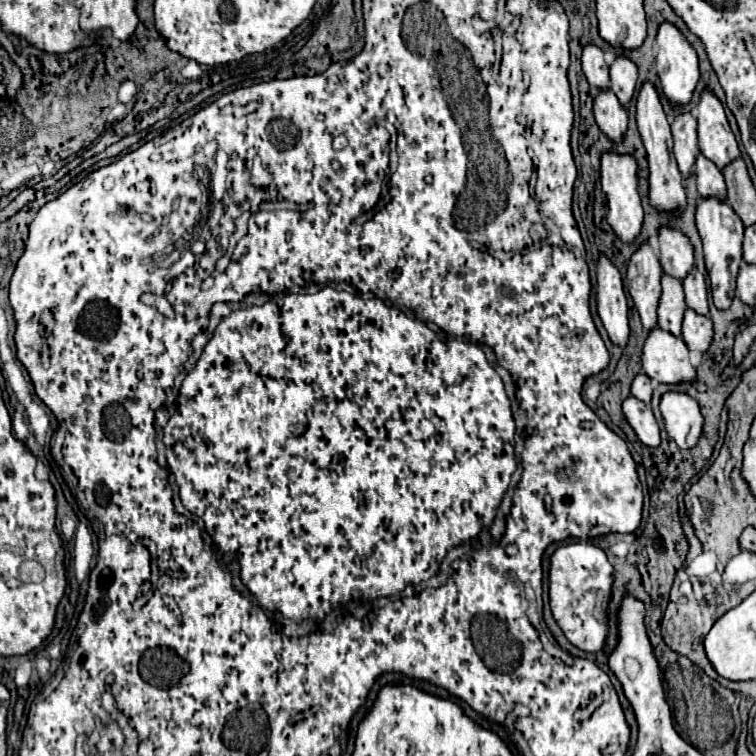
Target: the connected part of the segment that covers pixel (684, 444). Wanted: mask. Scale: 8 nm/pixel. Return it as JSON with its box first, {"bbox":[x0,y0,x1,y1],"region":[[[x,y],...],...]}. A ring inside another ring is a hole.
{"bbox":[661,393,703,449],"region":[[[665,393],[661,399],[661,415],[669,437],[681,449],[693,449],[703,433],[703,415],[693,397],[685,393]]]}

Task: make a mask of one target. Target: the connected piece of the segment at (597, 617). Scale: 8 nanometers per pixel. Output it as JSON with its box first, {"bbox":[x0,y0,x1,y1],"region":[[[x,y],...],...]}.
{"bbox":[549,541,613,653],"region":[[[579,541],[561,545],[553,553],[549,573],[549,603],[557,625],[577,649],[587,653],[597,653],[603,649],[609,635],[607,605],[612,587],[613,565],[599,547]]]}

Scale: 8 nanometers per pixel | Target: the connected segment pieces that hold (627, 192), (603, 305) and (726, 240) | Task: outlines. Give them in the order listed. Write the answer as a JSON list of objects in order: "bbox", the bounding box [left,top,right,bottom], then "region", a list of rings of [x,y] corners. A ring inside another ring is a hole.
[{"bbox":[601,153,643,243],"region":[[[605,153],[601,157],[601,185],[607,197],[607,223],[623,243],[633,243],[643,225],[643,207],[637,193],[637,163],[631,155]]]},{"bbox":[597,255,629,347],"region":[[[605,255],[599,259],[597,267],[597,313],[611,343],[625,347],[629,341],[629,309],[621,275]]]},{"bbox":[697,199,743,309],"region":[[[697,199],[697,229],[703,241],[703,255],[705,267],[711,281],[711,295],[717,309],[729,309],[735,297],[735,279],[739,273],[741,257],[741,243],[743,243],[743,223],[739,221],[737,213],[719,199]]]}]

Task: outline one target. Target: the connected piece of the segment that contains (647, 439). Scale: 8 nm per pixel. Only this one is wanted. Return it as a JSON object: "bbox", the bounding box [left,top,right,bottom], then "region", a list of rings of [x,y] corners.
{"bbox":[623,397,661,447],"region":[[[629,397],[623,401],[623,413],[633,431],[637,433],[639,441],[647,447],[659,447],[661,437],[659,437],[659,425],[653,417],[653,411],[649,405],[641,403],[635,397]]]}

